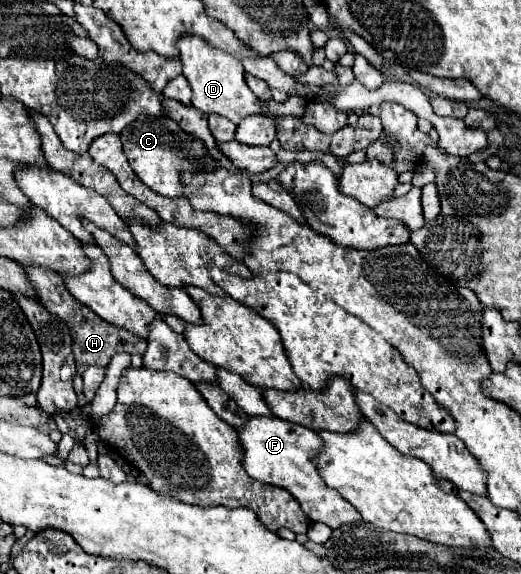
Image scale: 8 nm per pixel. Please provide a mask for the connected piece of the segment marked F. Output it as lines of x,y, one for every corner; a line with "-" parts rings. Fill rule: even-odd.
250,417
250,421
238,429
240,445
244,447
244,469
250,477
286,489
312,519
332,529
350,525
362,519
362,515
342,499
336,489
330,489
314,463
318,451
322,451
322,439
316,431
300,427
296,423
278,417

